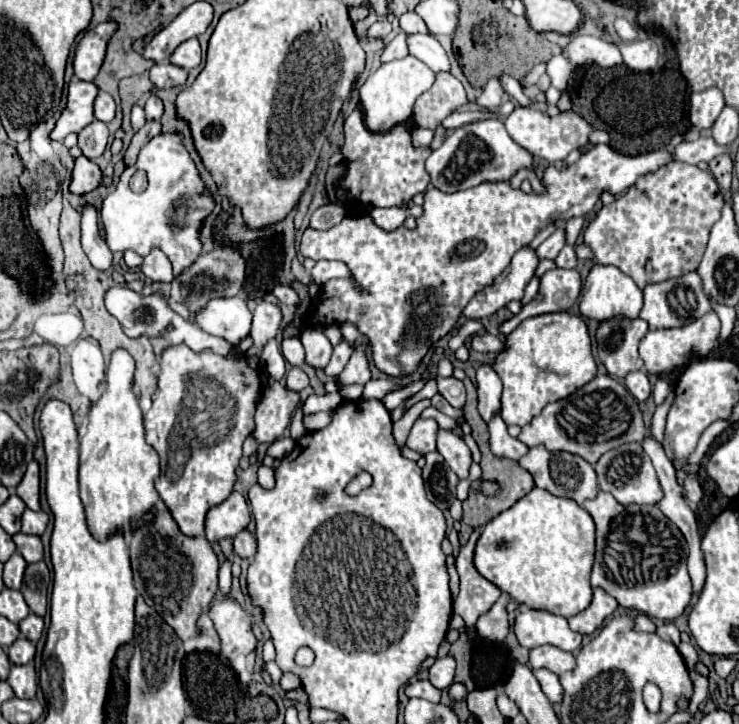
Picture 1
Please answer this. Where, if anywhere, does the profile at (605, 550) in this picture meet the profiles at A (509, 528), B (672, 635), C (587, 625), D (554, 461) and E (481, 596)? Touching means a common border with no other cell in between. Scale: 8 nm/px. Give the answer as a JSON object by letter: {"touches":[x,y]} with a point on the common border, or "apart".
{"A":{"touches":[594,543]},"B":{"touches":[664,621]},"C":{"touches":[609,594]},"D":{"touches":[590,498]},"E":"apart"}

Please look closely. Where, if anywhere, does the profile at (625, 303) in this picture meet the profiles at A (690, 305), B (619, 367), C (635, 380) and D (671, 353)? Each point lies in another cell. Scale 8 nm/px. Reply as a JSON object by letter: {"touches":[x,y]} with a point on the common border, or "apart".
{"A":{"touches":[642,302]},"B":{"touches":[619,316]},"C":"apart","D":"apart"}

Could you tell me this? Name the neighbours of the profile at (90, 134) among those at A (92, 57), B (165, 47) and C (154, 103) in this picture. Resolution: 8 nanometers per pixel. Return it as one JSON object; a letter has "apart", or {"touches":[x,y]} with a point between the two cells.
{"A":"apart","B":"apart","C":"apart"}

